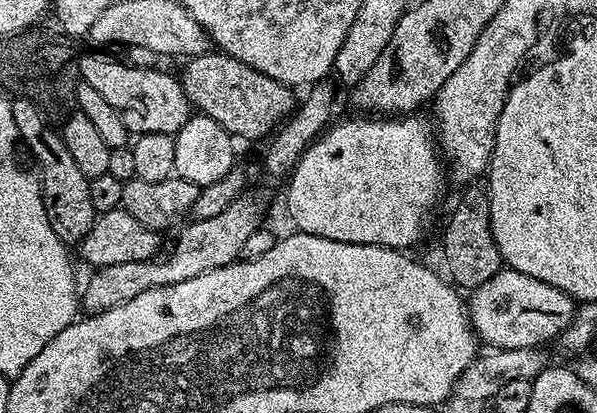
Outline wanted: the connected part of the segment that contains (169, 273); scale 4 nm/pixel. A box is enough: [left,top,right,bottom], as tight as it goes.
[79,190,265,314]

